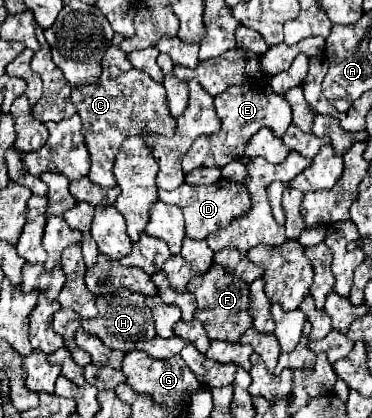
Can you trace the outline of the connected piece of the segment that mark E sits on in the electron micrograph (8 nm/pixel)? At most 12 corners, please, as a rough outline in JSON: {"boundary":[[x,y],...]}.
{"boundary":[[266,80],[214,98],[222,128],[200,136],[182,170],[240,160],[260,128],[278,138],[292,124]]}

